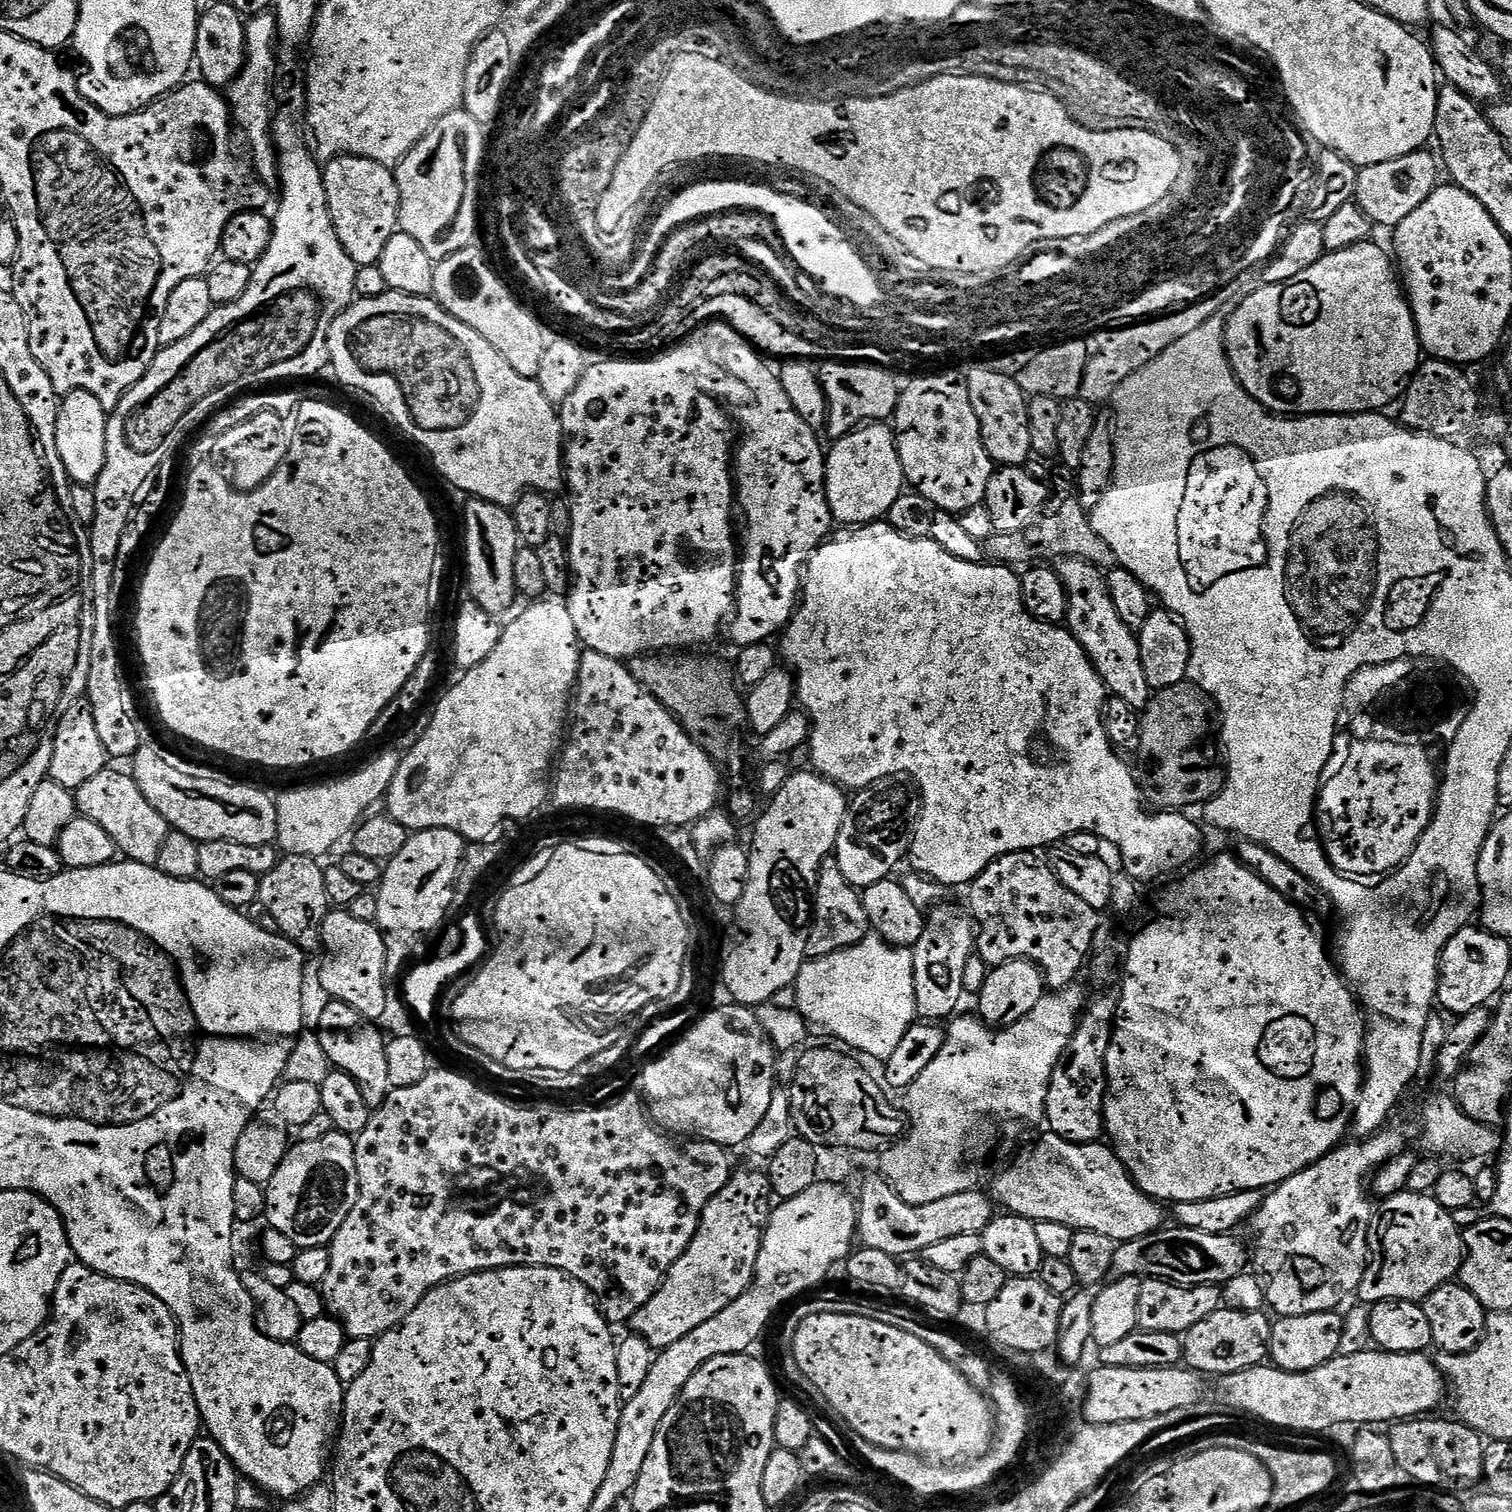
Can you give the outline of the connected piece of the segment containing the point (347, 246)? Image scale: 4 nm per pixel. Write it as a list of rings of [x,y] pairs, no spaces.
[[[336,156],[327,163],[322,171],[330,218],[346,254],[359,267],[379,265],[386,242],[390,242],[400,226],[400,191],[395,171],[389,165],[361,156]]]

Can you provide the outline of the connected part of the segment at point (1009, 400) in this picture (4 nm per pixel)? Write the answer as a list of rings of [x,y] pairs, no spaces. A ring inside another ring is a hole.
[[[976,366],[966,375],[970,406],[978,418],[982,442],[986,454],[990,454],[993,465],[1024,466],[1028,456],[1033,455],[1030,442],[1030,418],[1028,417],[1029,397],[1020,388],[1020,382],[1006,372],[986,370]]]

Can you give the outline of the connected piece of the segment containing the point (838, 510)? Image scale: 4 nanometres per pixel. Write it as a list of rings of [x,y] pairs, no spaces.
[[[873,422],[831,446],[826,452],[824,485],[833,521],[840,526],[883,521],[906,488],[895,431],[887,423]]]

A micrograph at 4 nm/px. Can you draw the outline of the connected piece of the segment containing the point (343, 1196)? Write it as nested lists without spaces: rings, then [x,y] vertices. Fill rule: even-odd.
[[[328,1130],[325,1136],[317,1140],[304,1140],[301,1144],[293,1143],[278,1166],[274,1178],[266,1185],[268,1193],[264,1196],[264,1212],[268,1215],[268,1228],[278,1230],[296,1244],[297,1249],[325,1247],[331,1245],[332,1239],[342,1230],[342,1222],[350,1218],[354,1202],[360,1197],[360,1179],[356,1165],[356,1146],[353,1137]]]

